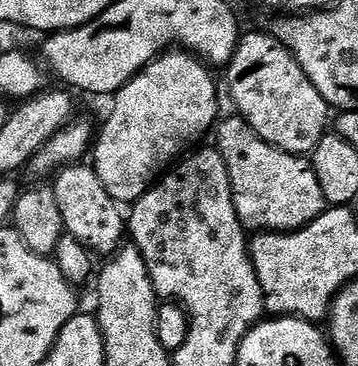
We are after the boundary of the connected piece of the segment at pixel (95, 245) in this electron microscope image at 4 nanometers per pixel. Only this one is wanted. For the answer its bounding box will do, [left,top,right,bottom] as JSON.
[53,166,129,257]

